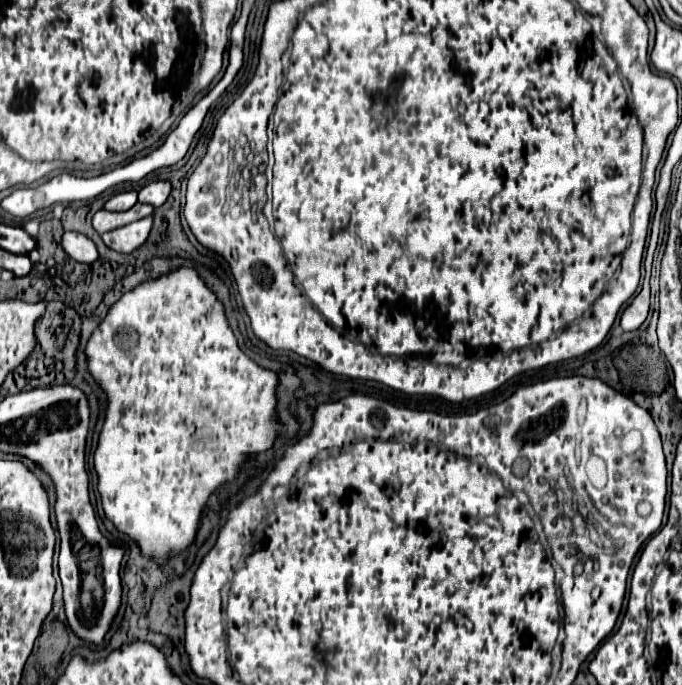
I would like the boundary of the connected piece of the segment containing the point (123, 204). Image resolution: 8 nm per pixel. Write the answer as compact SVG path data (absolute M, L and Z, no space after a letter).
M123 191L113 195L107 203L105 203L105 211L127 211L137 203L137 193L135 191Z

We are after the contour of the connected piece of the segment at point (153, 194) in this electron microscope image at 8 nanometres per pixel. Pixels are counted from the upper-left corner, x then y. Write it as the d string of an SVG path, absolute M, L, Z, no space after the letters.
M167 181L149 183L139 191L139 203L149 203L153 207L161 207L167 201L169 191L171 191L171 185Z

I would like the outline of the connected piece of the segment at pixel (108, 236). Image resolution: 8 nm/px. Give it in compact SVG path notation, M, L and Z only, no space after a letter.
M145 217L145 219L133 221L129 225L125 225L125 227L107 231L107 233L101 235L101 239L113 251L131 253L131 251L135 251L137 247L141 247L147 241L147 235L151 231L151 223L153 223L153 217Z

